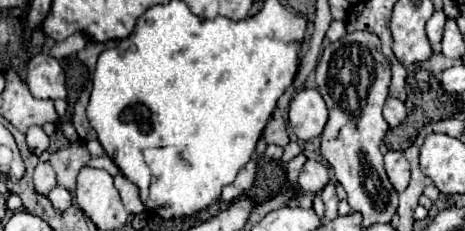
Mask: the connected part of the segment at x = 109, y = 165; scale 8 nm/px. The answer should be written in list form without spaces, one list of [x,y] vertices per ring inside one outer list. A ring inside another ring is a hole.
[[[100,155],[100,157],[90,157],[84,167],[90,167],[90,169],[102,169],[102,171],[108,171],[112,177],[116,177],[120,173],[120,169],[116,167],[116,163],[108,157],[108,155]]]

